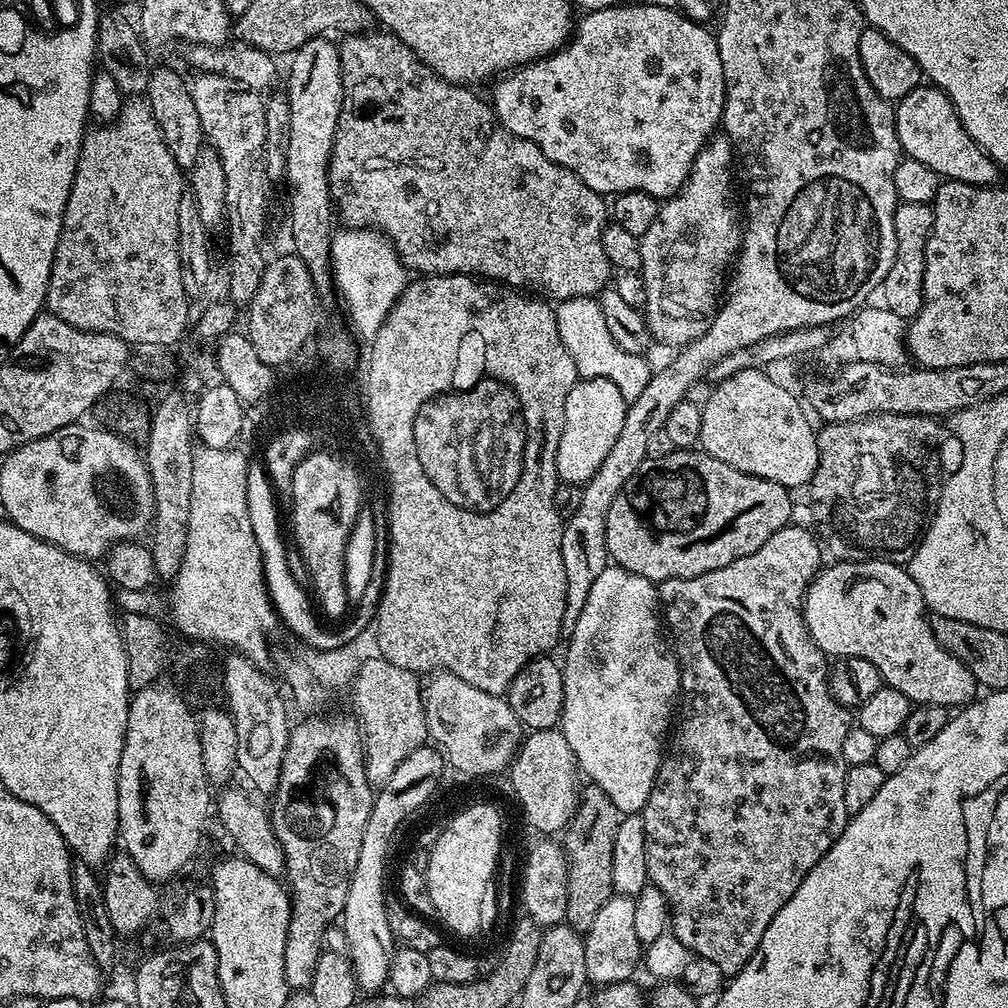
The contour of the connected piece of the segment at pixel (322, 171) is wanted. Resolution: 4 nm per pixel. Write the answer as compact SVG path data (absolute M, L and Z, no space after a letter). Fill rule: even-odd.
M316 36L310 42L306 42L300 47L297 52L291 53L290 60L292 65L288 68L288 89L286 89L286 95L288 98L288 105L293 115L290 117L290 146L286 146L286 173L293 178L293 182L290 183L291 199L287 201L288 212L292 215L292 244L294 247L294 255L298 258L302 258L306 262L306 266L310 270L310 278L314 282L314 286L318 290L324 290L324 288L331 289L333 287L333 274L331 264L331 244L334 233L334 226L332 226L332 216L334 220L334 205L332 202L332 195L328 189L328 163L332 157L332 147L334 146L334 138L336 137L336 127L338 126L338 118L340 117L340 111L342 110L342 102L344 101L344 87L342 86L342 66L340 65L340 50L335 43L331 44L331 39L324 36Z

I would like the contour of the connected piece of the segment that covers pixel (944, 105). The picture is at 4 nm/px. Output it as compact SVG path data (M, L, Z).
M921 86L910 90L906 98L895 101L896 129L901 153L909 160L922 162L930 166L944 180L957 180L967 184L992 186L1002 175L1000 165L995 164L980 149L978 142L970 138L950 102L950 98L941 88Z

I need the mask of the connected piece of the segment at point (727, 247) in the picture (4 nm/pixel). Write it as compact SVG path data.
M713 135L705 144L704 150L694 158L688 181L661 203L658 218L654 218L650 230L639 237L639 274L646 286L642 311L653 341L661 340L664 344L676 344L675 346L690 344L706 334L706 330L712 325L712 319L716 317L718 297L733 267L742 239L742 212L741 209L740 212L736 209L736 192L732 189L732 164L734 168L734 151L727 136Z

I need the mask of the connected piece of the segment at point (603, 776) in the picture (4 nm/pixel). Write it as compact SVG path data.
M609 566L594 578L594 586L586 594L586 606L582 606L582 614L570 630L572 637L562 659L564 705L559 731L570 742L579 771L583 775L585 772L592 779L589 781L602 789L621 814L643 813L666 748L672 699L675 696L677 699L680 692L680 666L669 645L668 648L664 645L660 628L662 632L657 585L625 568Z

